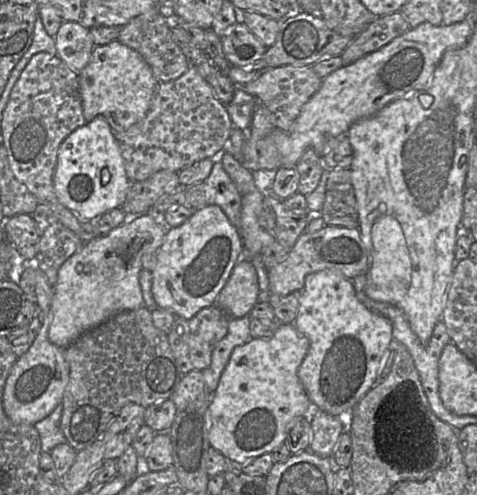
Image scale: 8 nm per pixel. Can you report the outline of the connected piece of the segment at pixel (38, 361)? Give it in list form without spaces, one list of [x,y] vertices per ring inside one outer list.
[[[36,269],[35,294],[42,311],[41,327],[28,351],[18,357],[12,366],[3,391],[4,411],[15,424],[34,425],[49,416],[57,405],[62,404],[63,394],[70,378],[69,364],[64,356],[65,348],[52,344],[48,337],[53,319],[51,303],[54,287],[40,269]]]

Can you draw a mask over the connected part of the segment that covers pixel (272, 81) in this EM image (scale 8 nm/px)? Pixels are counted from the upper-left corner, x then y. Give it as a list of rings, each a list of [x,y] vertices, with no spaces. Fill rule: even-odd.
[[[287,65],[265,71],[254,80],[244,84],[242,89],[268,108],[273,116],[275,128],[289,133],[302,107],[317,92],[321,82],[322,79],[314,72],[312,66]]]

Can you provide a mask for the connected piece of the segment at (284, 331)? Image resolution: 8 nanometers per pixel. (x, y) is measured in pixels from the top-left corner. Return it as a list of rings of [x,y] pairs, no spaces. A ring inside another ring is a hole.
[[[281,323],[270,338],[250,339],[234,348],[206,411],[205,423],[210,445],[227,459],[239,465],[282,445],[291,426],[300,418],[310,415],[311,401],[299,377],[298,369],[309,349],[309,340],[299,333],[294,324]]]

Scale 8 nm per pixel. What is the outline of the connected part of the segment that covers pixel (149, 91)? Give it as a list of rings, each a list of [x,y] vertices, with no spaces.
[[[118,40],[94,46],[90,60],[78,73],[78,78],[85,121],[102,115],[113,132],[125,131],[145,117],[159,83],[143,56]]]

